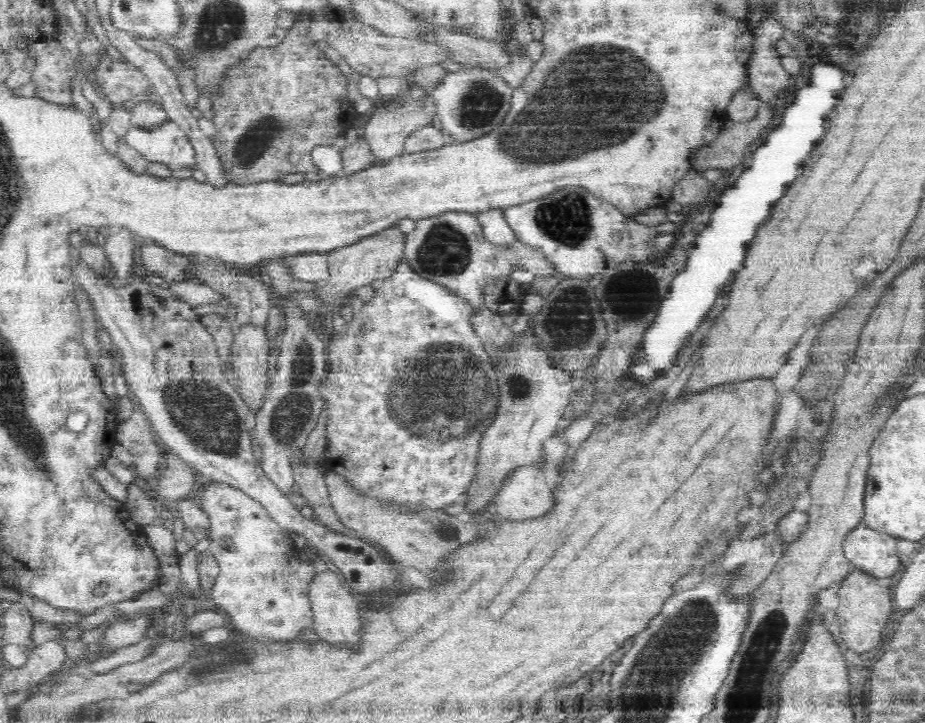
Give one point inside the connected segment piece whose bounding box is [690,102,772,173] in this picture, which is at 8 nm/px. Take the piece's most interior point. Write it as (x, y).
(731, 148)

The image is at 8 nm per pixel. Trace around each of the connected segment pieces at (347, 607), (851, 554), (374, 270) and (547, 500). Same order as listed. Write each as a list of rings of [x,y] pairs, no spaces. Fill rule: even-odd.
[[[329,570],[319,572],[310,586],[310,602],[314,611],[314,630],[330,646],[346,648],[350,652],[360,652],[360,644],[364,640],[364,626],[361,621],[358,604],[348,588],[343,586],[334,573]]]
[[[860,524],[846,536],[843,551],[855,569],[880,580],[897,578],[901,560],[896,554],[896,537]]]
[[[396,223],[382,232],[362,238],[355,244],[327,252],[330,277],[320,282],[321,288],[316,289],[312,294],[322,302],[338,308],[340,302],[346,302],[349,298],[347,294],[351,293],[352,289],[370,284],[377,279],[384,280],[395,274],[404,260],[407,238],[406,232],[400,230],[400,224]]]
[[[534,466],[514,470],[509,482],[493,501],[503,523],[528,522],[548,516],[558,504],[556,494],[544,481],[544,474]]]

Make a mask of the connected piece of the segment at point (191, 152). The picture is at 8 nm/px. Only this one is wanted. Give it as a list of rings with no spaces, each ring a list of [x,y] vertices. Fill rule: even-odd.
[[[168,121],[162,126],[156,126],[150,130],[132,127],[127,130],[121,140],[128,148],[138,151],[148,164],[164,164],[170,172],[174,170],[196,170],[196,153],[186,133],[175,122]]]

